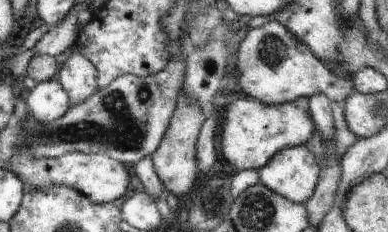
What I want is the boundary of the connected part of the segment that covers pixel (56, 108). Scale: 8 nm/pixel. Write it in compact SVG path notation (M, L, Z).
M58 79L38 82L24 98L32 117L42 125L60 119L73 106L70 95Z

